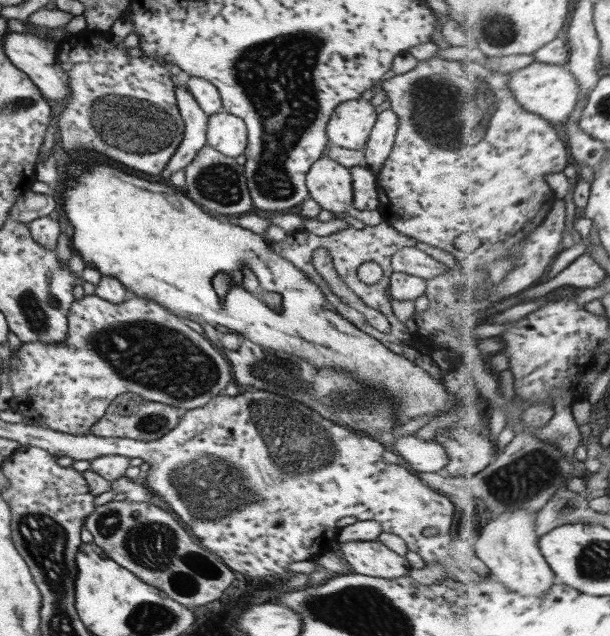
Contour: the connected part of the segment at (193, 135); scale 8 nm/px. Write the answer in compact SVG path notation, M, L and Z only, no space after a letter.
M185 78L175 86L176 101L180 110L180 115L184 120L184 137L179 143L177 150L169 159L167 166L160 172L161 180L169 178L174 172L184 170L186 166L195 158L200 148L207 145L206 132L208 127L208 114L205 114L192 94L187 89Z

